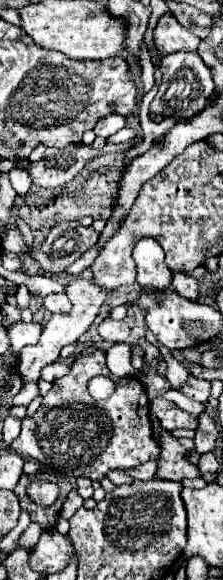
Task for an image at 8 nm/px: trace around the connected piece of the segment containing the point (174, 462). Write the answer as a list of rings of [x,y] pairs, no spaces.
[[[152,418],[152,430],[156,434],[156,438],[162,444],[162,452],[158,462],[158,472],[154,478],[160,480],[184,480],[184,478],[198,478],[200,472],[194,464],[190,464],[188,460],[184,460],[182,456],[182,447],[184,443],[194,443],[193,439],[175,438],[160,426],[160,422],[156,418]]]

